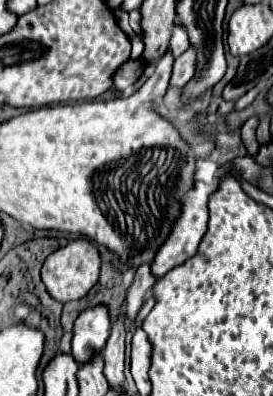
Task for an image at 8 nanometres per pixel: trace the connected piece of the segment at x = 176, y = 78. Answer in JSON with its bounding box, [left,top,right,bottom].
[170,48,196,88]

